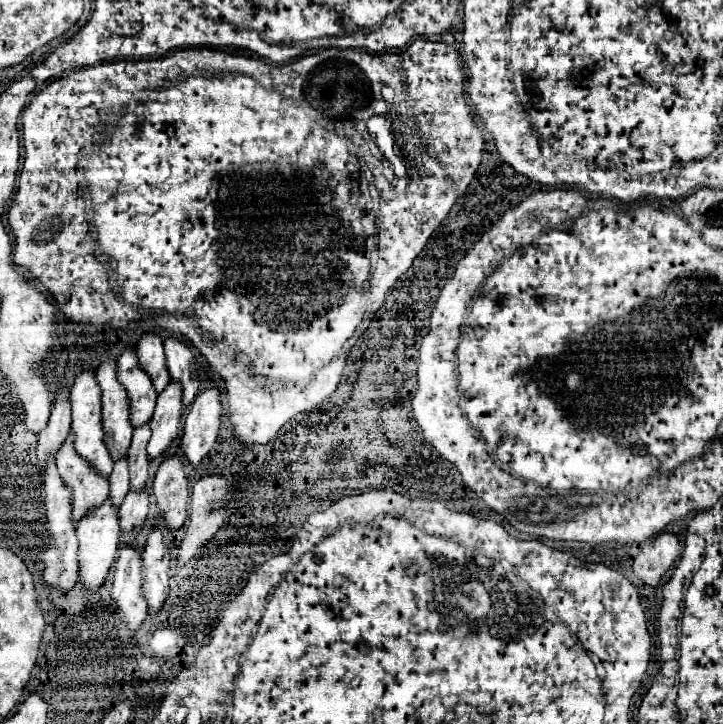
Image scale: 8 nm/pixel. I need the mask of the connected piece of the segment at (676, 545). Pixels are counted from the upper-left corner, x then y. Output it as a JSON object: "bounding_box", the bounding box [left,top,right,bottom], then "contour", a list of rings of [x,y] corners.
{"bounding_box":[634,533,680,587],"contour":[[[666,533],[642,545],[640,555],[634,557],[634,575],[646,585],[656,587],[660,577],[672,567],[680,555],[680,541],[676,533]]]}

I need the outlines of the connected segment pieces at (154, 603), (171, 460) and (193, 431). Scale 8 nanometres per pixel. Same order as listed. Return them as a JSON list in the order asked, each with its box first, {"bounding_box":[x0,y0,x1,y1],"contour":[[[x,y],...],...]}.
[{"bounding_box":[144,527,172,613],"contour":[[[152,527],[148,543],[144,547],[144,595],[148,599],[148,613],[156,613],[168,595],[168,571],[172,567],[172,555],[164,543],[160,527]]]},{"bounding_box":[152,455,190,529],"contour":[[[172,455],[162,461],[152,491],[158,501],[158,509],[164,517],[164,525],[170,529],[180,529],[186,521],[186,507],[190,495],[188,495],[188,475],[178,455]]]},{"bounding_box":[182,385,222,467],"contour":[[[212,385],[194,399],[182,433],[182,451],[192,467],[196,467],[214,447],[222,419],[220,387]]]}]

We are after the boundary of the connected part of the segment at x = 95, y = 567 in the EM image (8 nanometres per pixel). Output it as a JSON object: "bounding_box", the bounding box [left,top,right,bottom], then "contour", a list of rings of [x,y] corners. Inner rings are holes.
{"bounding_box":[76,499,120,591],"contour":[[[106,499],[102,505],[98,505],[98,509],[94,509],[94,513],[86,513],[86,517],[82,517],[82,521],[76,525],[76,533],[78,533],[78,541],[80,541],[78,561],[80,561],[82,581],[90,591],[94,591],[106,579],[108,569],[110,569],[112,561],[116,559],[116,553],[120,547],[118,509],[114,509],[114,505],[110,505],[110,499]]]}

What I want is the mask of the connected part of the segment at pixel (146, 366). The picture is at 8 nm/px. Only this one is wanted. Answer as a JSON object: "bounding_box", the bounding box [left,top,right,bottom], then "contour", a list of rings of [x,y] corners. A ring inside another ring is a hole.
{"bounding_box":[138,333,170,391],"contour":[[[144,333],[138,341],[140,367],[150,375],[156,391],[162,391],[170,381],[170,371],[166,371],[166,355],[162,349],[162,337],[156,333]]]}

